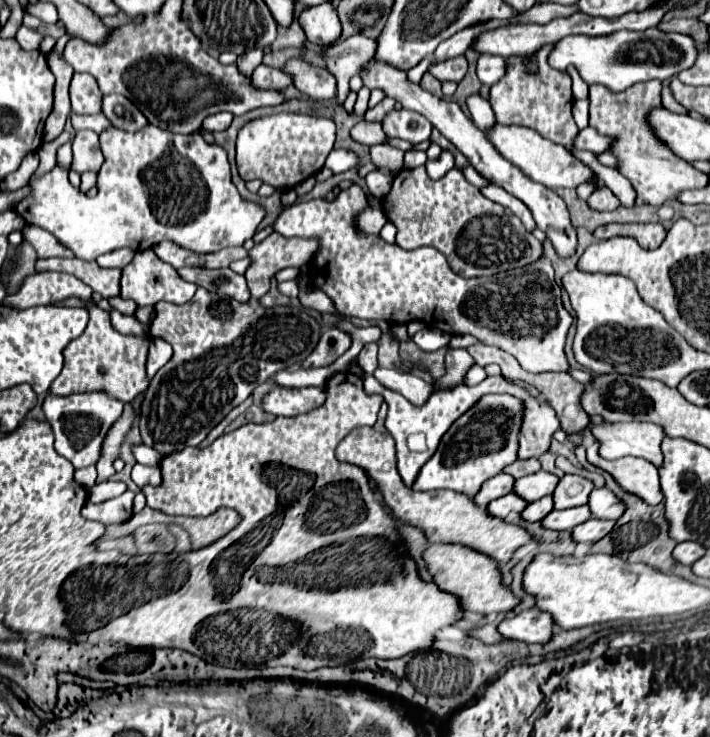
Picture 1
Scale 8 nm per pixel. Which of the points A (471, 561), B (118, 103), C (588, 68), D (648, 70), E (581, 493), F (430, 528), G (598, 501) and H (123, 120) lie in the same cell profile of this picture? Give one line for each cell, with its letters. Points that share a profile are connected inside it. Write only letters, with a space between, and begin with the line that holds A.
A
B H
C D
E
F
G

